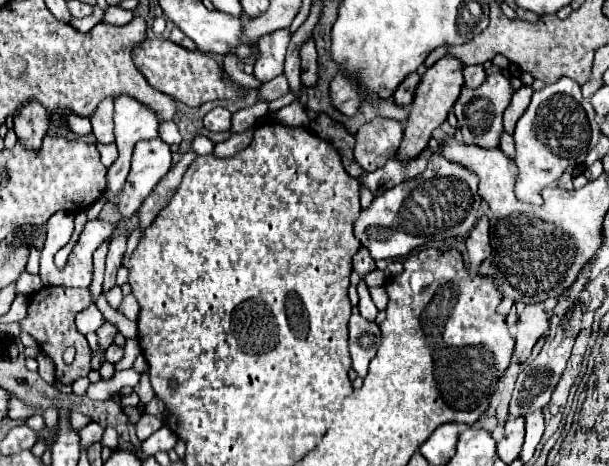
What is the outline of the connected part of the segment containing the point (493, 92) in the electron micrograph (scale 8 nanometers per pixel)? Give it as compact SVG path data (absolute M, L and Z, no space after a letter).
M500 72L490 74L482 86L478 88L466 88L462 86L460 98L454 104L454 112L458 118L458 128L462 132L462 138L466 144L476 144L482 148L498 148L500 144L500 132L502 132L502 112L512 100L512 86L508 78L504 78Z

